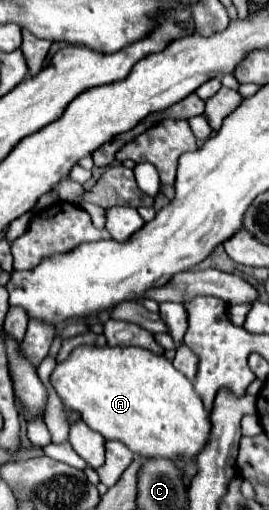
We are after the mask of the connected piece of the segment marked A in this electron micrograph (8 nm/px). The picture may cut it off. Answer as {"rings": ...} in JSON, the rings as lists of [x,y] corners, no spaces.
{"rings":[[[77,347],[63,363],[51,373],[51,383],[61,401],[79,411],[81,419],[99,431],[105,439],[117,439],[125,443],[135,457],[167,457],[167,459],[191,459],[207,447],[211,439],[209,411],[205,409],[195,387],[181,371],[173,367],[163,355],[155,355],[143,347]]]}

